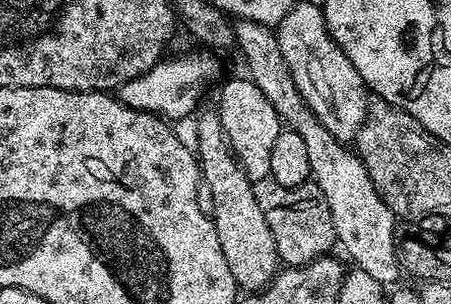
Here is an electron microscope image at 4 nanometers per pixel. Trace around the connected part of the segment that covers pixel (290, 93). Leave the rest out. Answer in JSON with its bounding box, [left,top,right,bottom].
[233,20,402,287]

